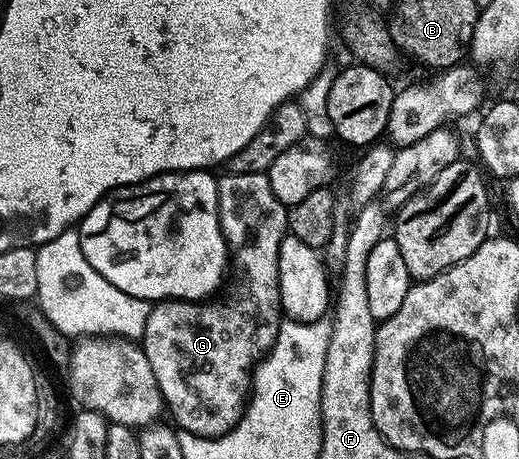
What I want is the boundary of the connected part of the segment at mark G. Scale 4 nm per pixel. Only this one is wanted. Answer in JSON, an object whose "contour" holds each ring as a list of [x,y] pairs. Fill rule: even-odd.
{"contour":[[[224,173],[224,176],[221,174],[217,178],[216,188],[224,244],[231,266],[236,266],[237,273],[244,278],[244,291],[252,302],[252,316],[249,319],[228,319],[227,313],[220,311],[219,305],[211,301],[201,305],[196,301],[165,299],[152,303],[142,340],[146,361],[150,361],[150,369],[154,369],[167,414],[172,414],[171,422],[180,431],[189,431],[198,438],[210,439],[234,429],[243,417],[252,389],[253,372],[278,337],[282,322],[278,249],[288,231],[288,208],[278,201],[278,197],[274,197],[274,189],[270,189],[267,174]]]}

